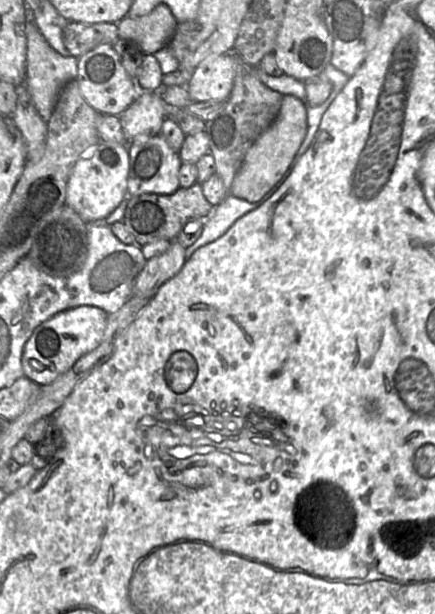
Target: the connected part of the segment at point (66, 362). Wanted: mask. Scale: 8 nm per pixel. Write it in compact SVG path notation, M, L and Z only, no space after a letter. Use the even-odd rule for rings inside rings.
M81 305L55 314L35 328L24 346L24 377L48 385L67 372L83 355L96 349L103 340L108 314L101 308Z

